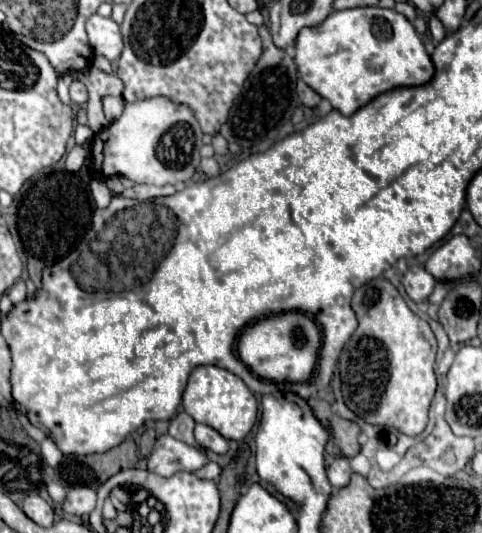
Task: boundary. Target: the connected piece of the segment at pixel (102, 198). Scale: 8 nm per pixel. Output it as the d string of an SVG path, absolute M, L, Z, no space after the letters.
M94 179L94 181L90 183L90 191L92 191L92 197L94 197L94 201L96 201L96 207L98 207L98 209L108 207L108 203L110 203L110 199L112 199L112 193L110 193L110 189L106 187L106 183L104 183L104 181Z

